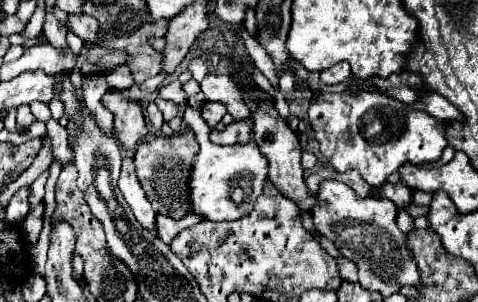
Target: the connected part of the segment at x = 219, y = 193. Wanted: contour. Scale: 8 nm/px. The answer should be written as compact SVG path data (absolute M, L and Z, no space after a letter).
M187 107L184 112L184 121L195 131L197 141L199 141L199 155L189 179L191 187L191 207L195 213L205 215L209 221L235 221L249 213L253 209L255 199L263 191L263 183L267 179L267 159L265 155L257 149L253 141L245 145L215 145L209 139L209 125L201 119L201 113L193 111Z

